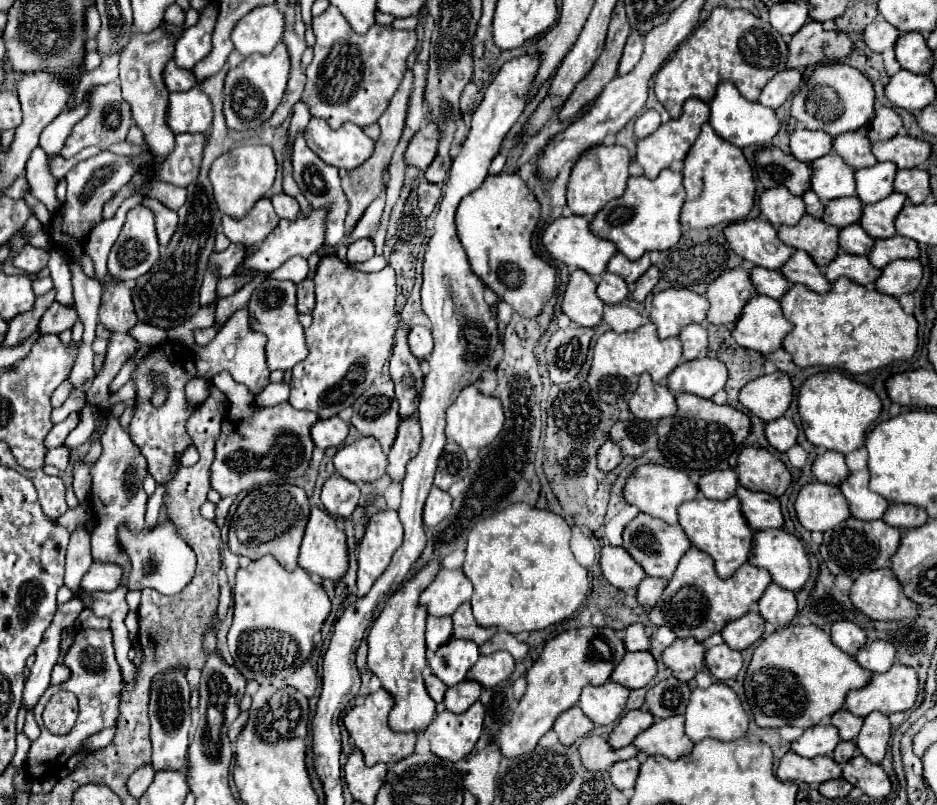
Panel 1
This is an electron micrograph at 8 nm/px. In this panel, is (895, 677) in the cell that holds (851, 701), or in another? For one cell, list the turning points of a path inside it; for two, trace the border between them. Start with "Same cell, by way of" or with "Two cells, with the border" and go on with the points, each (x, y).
Same cell, by way of (876, 692)

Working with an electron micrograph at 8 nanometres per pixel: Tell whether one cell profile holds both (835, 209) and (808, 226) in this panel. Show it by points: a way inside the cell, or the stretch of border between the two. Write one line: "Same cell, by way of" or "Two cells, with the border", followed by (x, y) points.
Two cells, with the border (822, 219), (824, 220), (824, 222), (833, 224), (834, 226), (836, 226), (836, 228), (840, 229)

